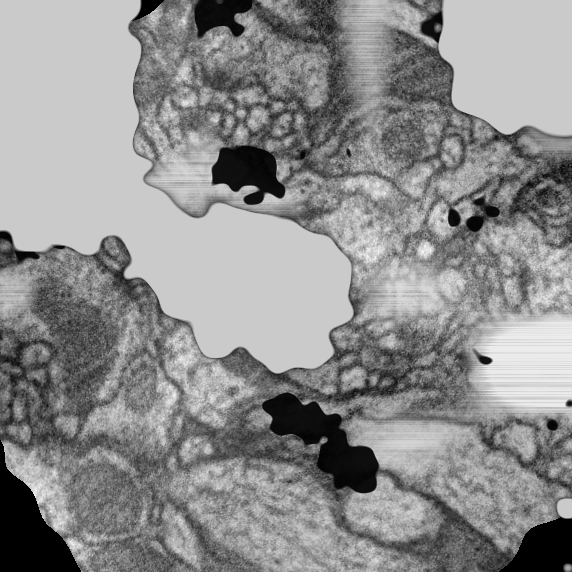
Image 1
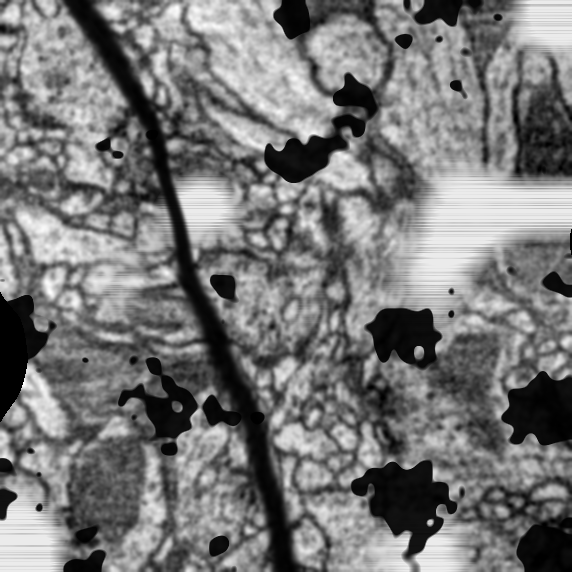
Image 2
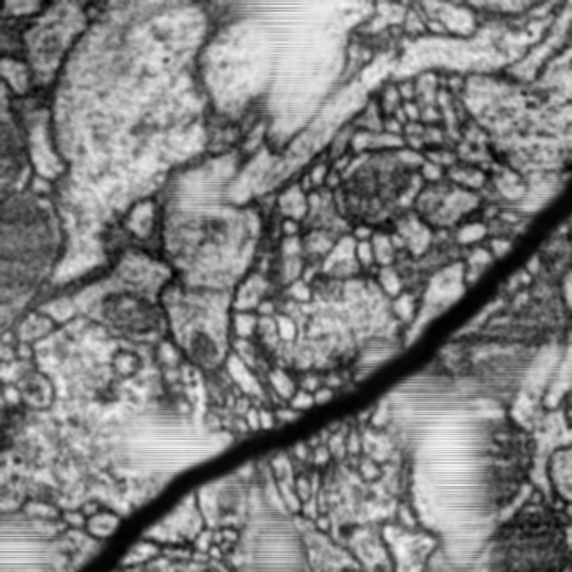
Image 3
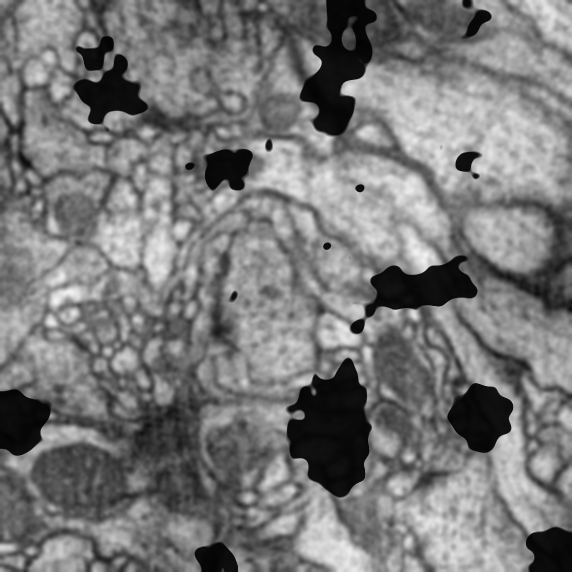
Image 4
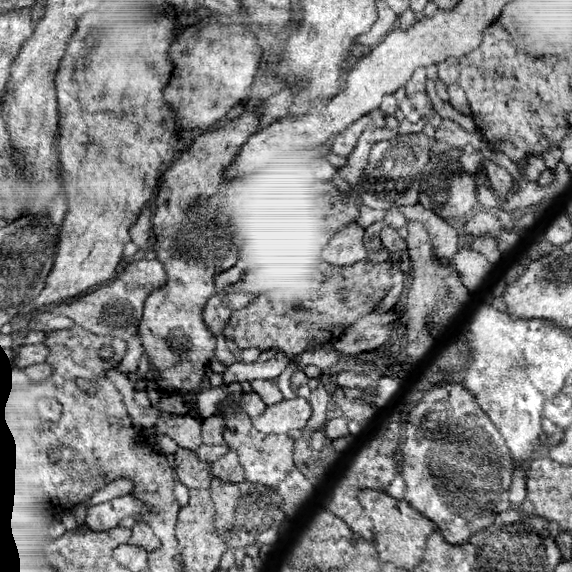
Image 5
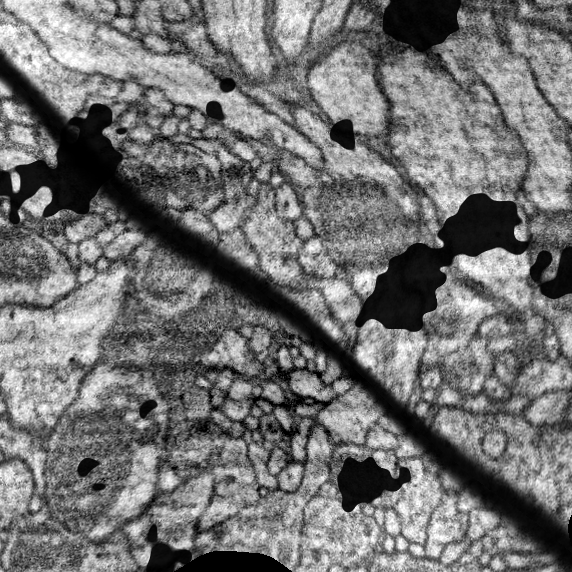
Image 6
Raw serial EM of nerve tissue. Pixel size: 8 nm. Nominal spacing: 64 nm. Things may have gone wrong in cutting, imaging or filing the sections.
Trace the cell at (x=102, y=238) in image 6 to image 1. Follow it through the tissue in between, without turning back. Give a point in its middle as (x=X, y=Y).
(x=450, y=152)

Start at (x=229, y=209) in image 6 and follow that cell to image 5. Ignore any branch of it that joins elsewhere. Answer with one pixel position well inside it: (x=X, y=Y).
(x=366, y=216)

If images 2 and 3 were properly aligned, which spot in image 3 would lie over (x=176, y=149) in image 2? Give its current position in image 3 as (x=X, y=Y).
(x=390, y=150)

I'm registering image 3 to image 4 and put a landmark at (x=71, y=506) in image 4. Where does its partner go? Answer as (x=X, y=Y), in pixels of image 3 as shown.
(x=522, y=472)

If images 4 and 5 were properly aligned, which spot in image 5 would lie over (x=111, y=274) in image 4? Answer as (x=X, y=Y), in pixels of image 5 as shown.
(x=299, y=466)

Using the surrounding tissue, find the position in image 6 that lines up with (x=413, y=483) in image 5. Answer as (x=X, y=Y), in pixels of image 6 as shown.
(x=150, y=484)

